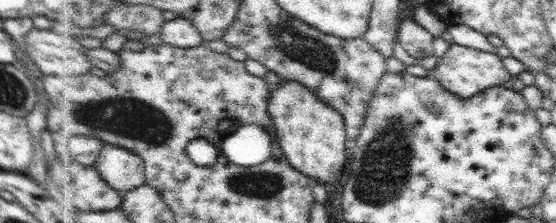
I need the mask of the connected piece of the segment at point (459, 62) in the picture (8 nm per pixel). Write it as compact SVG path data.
M454 42L445 56L439 59L435 73L444 87L468 99L486 92L488 88L503 85L504 58L500 57L498 53L491 53L474 47L464 47Z

